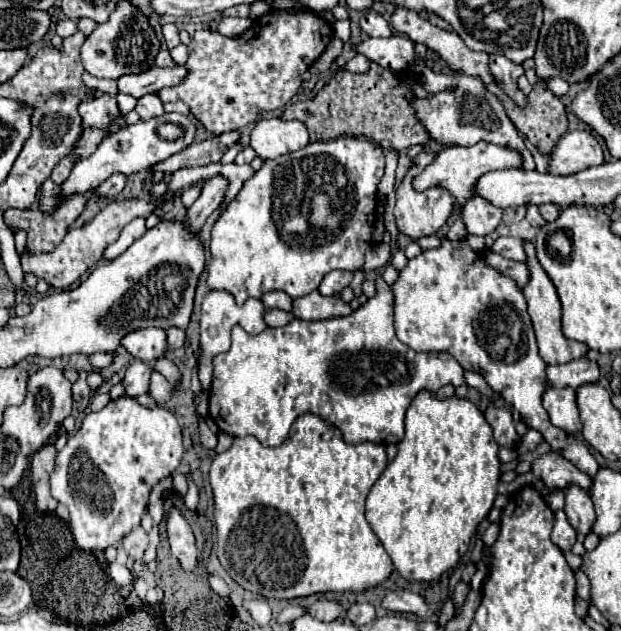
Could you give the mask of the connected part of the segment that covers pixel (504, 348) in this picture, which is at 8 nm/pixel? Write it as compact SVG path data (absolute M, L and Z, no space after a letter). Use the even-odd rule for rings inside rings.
M444 236L438 248L422 250L416 258L408 260L390 288L394 294L396 334L406 346L416 352L448 352L464 370L482 374L490 388L520 414L528 428L544 434L552 450L562 452L578 470L592 478L596 476L600 466L590 450L574 436L558 430L542 406L546 362L538 356L524 294L508 274L488 266L484 256L474 252L466 240L448 240ZM500 334L506 334L506 340L496 346Z

